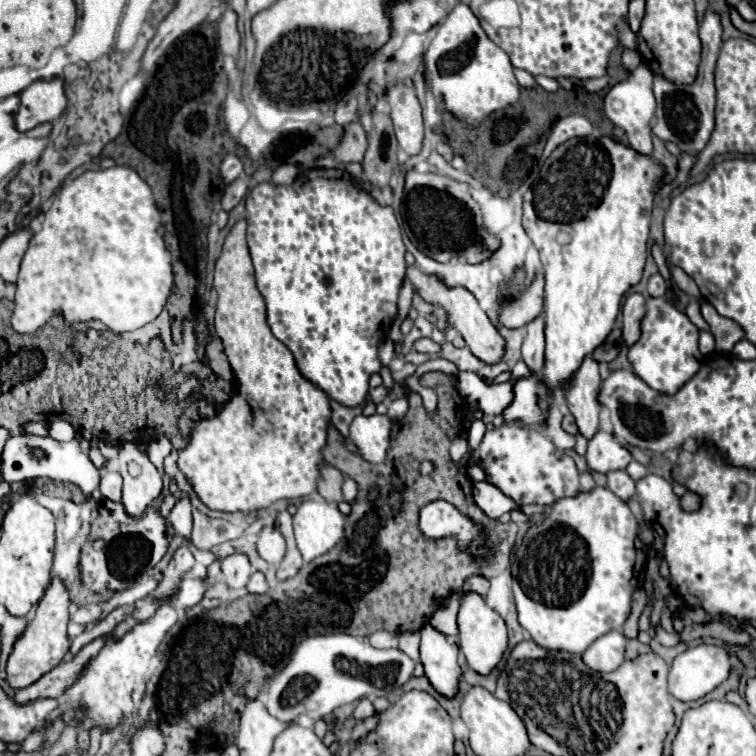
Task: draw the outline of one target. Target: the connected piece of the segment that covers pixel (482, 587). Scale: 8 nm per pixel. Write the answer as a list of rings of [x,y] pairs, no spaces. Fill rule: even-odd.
[[[470,576],[470,578],[464,582],[464,586],[462,586],[462,594],[476,592],[478,596],[486,596],[488,586],[490,586],[490,582],[488,582],[486,578],[482,578],[482,576]]]

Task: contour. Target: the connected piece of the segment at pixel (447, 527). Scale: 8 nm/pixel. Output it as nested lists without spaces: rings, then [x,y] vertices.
[[[446,500],[428,502],[420,510],[420,530],[428,540],[454,538],[458,548],[476,560],[482,560],[492,552],[488,536],[484,534],[484,524],[462,514]]]

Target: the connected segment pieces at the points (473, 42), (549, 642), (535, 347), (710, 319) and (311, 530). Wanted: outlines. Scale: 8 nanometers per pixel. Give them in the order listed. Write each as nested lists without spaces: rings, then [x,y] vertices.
[[[458,4],[438,26],[436,36],[424,54],[424,64],[430,74],[438,112],[450,112],[468,126],[476,126],[492,112],[520,100],[520,86],[508,54],[484,34],[478,18],[466,4]]]
[[[596,486],[588,494],[586,492],[580,492],[576,498],[562,498],[562,500],[558,500],[550,508],[550,514],[546,516],[546,520],[540,526],[532,526],[526,532],[522,546],[514,552],[514,560],[512,560],[512,578],[514,578],[514,584],[512,584],[512,590],[514,590],[514,598],[516,598],[516,606],[518,606],[518,622],[520,622],[520,626],[542,648],[552,648],[554,652],[582,654],[602,634],[612,632],[612,630],[622,632],[622,626],[628,620],[630,610],[632,610],[632,594],[638,590],[638,586],[642,582],[642,566],[644,566],[644,560],[646,560],[646,554],[644,554],[644,544],[638,538],[636,520],[634,520],[630,508],[618,496],[614,496],[608,488],[598,488]]]
[[[544,312],[526,324],[522,360],[534,374],[538,374],[544,366]]]
[[[700,300],[700,306],[702,306],[702,316],[708,322],[710,332],[716,338],[716,350],[730,354],[734,344],[744,338],[744,330],[734,320],[720,316],[706,300]]]
[[[304,500],[294,514],[294,536],[304,562],[312,562],[344,538],[344,516],[336,504]]]

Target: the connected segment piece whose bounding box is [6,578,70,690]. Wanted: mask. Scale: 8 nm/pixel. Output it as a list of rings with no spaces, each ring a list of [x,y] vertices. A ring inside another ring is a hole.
[[[54,578],[48,586],[44,598],[40,600],[34,620],[28,624],[24,634],[16,640],[14,650],[8,658],[6,672],[8,672],[8,684],[12,688],[24,688],[32,682],[36,682],[42,674],[52,670],[60,664],[60,660],[70,652],[70,640],[68,640],[68,608],[70,608],[70,594],[66,584],[60,578]]]

